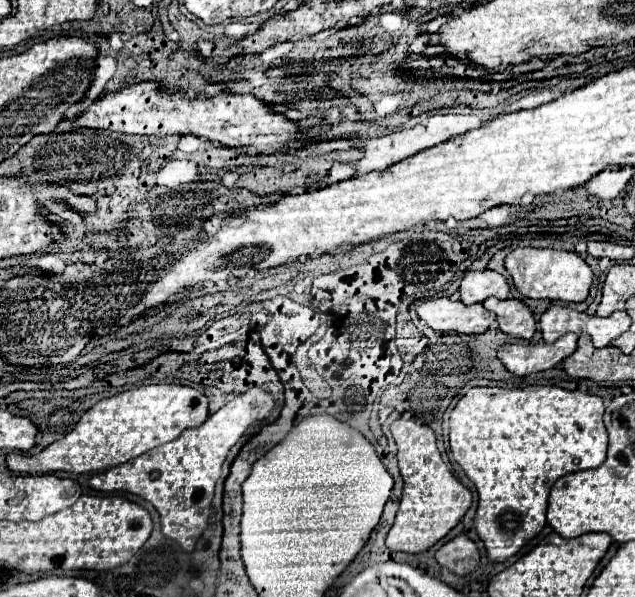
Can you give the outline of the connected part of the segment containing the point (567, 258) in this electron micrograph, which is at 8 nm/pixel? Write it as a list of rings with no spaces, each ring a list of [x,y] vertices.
[[[520,247],[514,249],[506,261],[506,271],[510,273],[516,289],[524,297],[532,299],[550,299],[564,303],[580,303],[588,297],[592,287],[592,271],[588,263],[574,251],[556,251],[556,249],[532,249]]]

